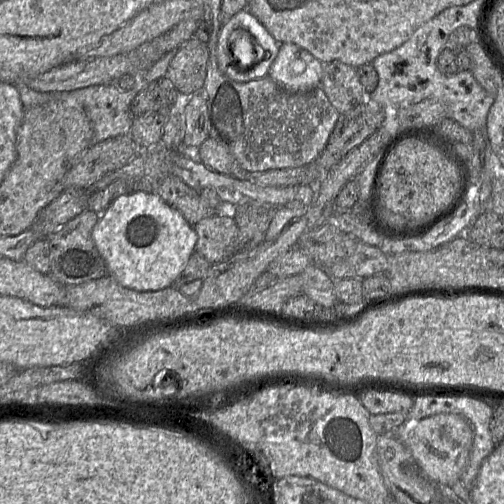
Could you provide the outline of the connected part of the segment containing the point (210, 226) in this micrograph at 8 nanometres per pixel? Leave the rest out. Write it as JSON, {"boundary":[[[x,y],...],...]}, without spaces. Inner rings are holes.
{"boundary":[[[217,214],[193,225],[197,233],[195,252],[211,265],[222,262],[238,251],[239,230],[234,218]]]}

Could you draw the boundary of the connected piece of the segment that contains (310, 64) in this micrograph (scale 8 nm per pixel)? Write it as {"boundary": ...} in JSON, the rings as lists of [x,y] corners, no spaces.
{"boundary":[[[280,44],[268,76],[289,93],[307,93],[321,87],[323,64],[295,44]]]}

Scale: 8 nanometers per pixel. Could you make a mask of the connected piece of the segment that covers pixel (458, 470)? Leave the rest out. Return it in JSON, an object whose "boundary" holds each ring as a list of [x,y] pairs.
{"boundary":[[[441,413],[421,419],[407,434],[403,444],[429,479],[453,486],[468,463],[472,442],[473,430],[466,418],[458,414]]]}

